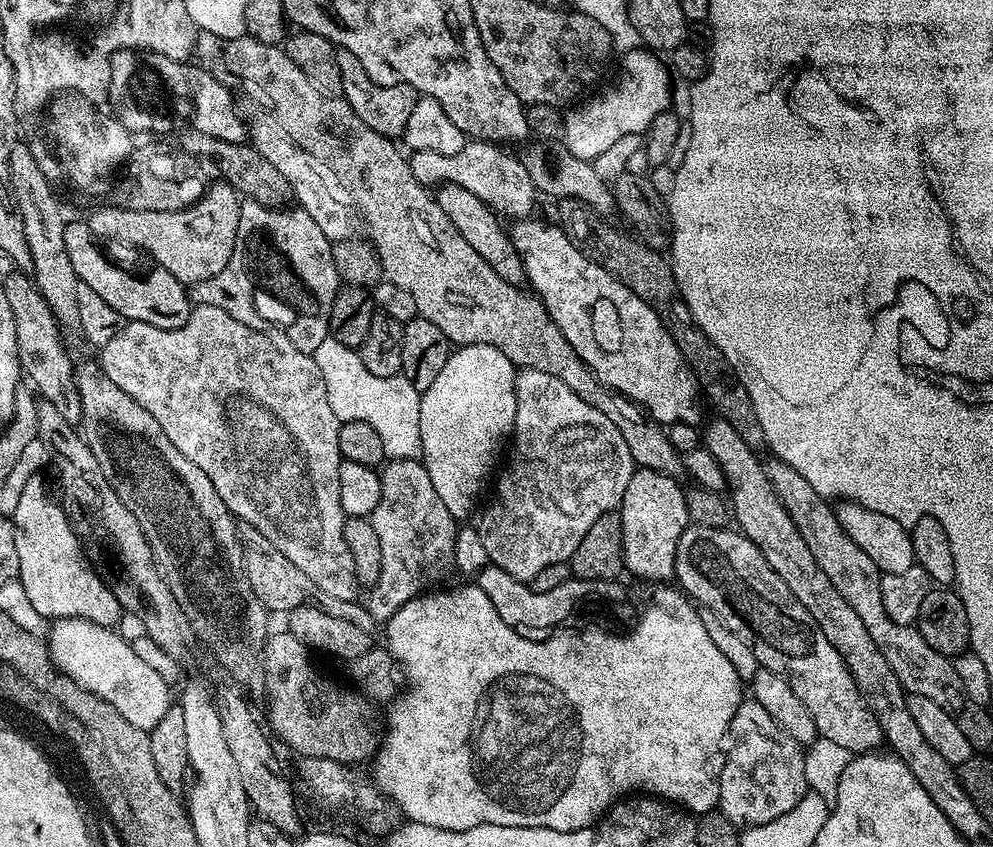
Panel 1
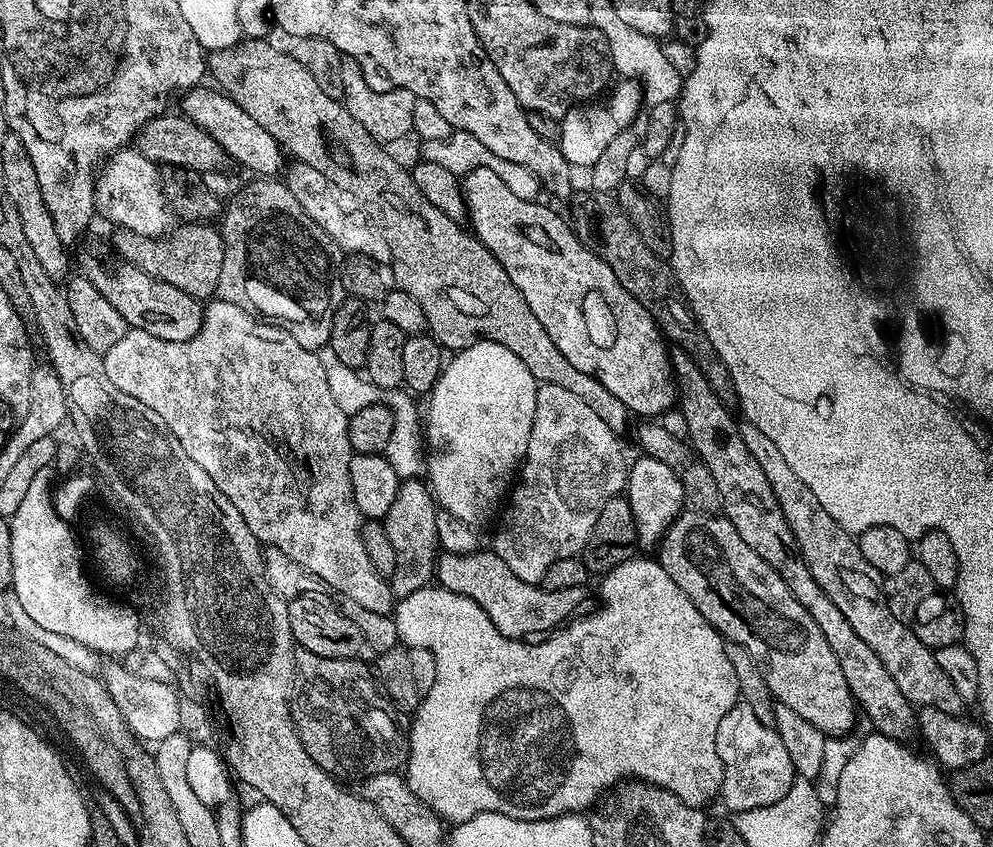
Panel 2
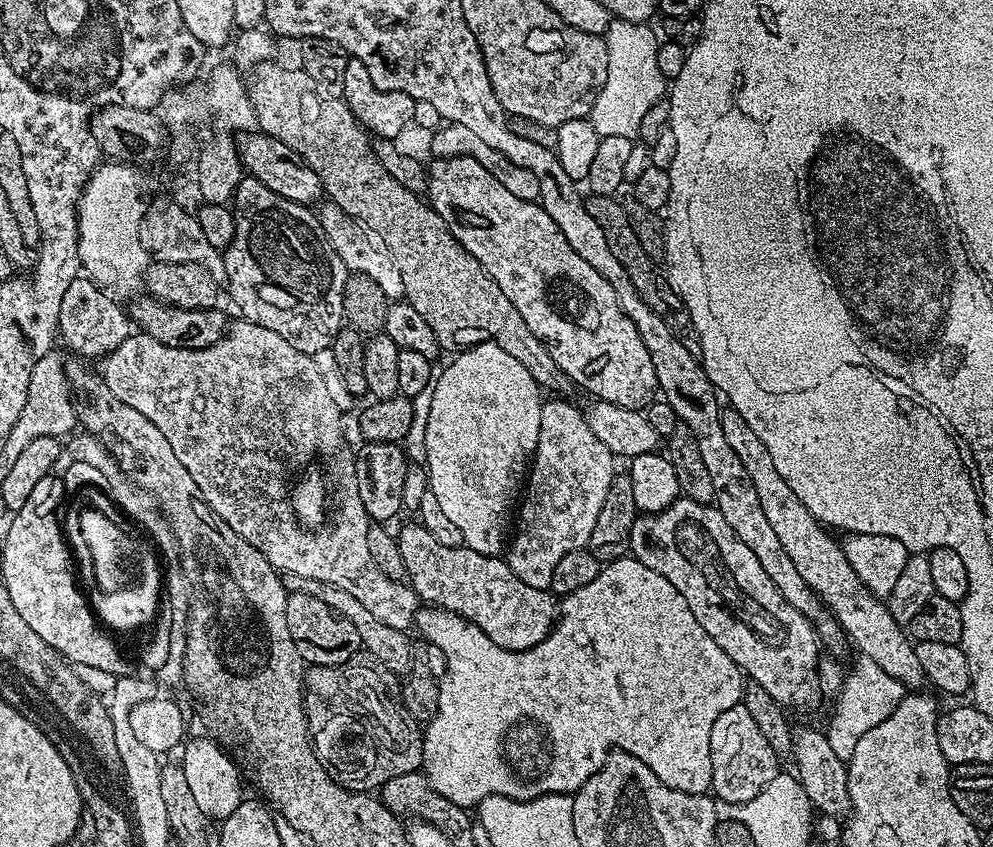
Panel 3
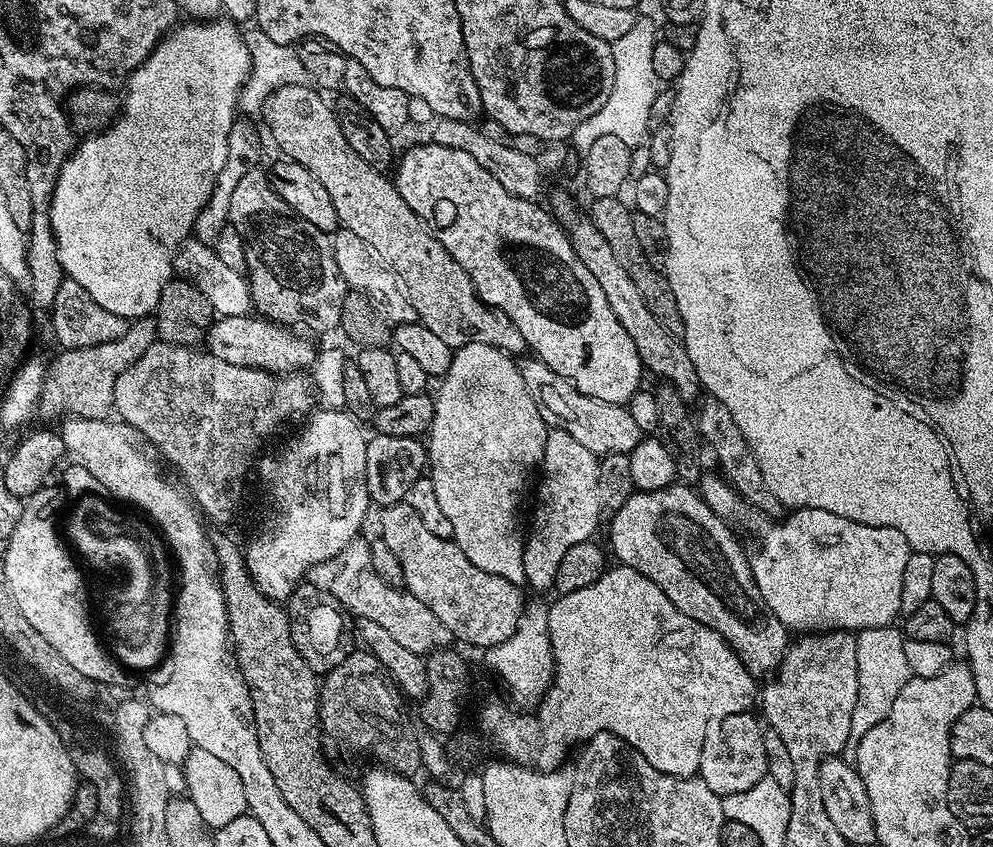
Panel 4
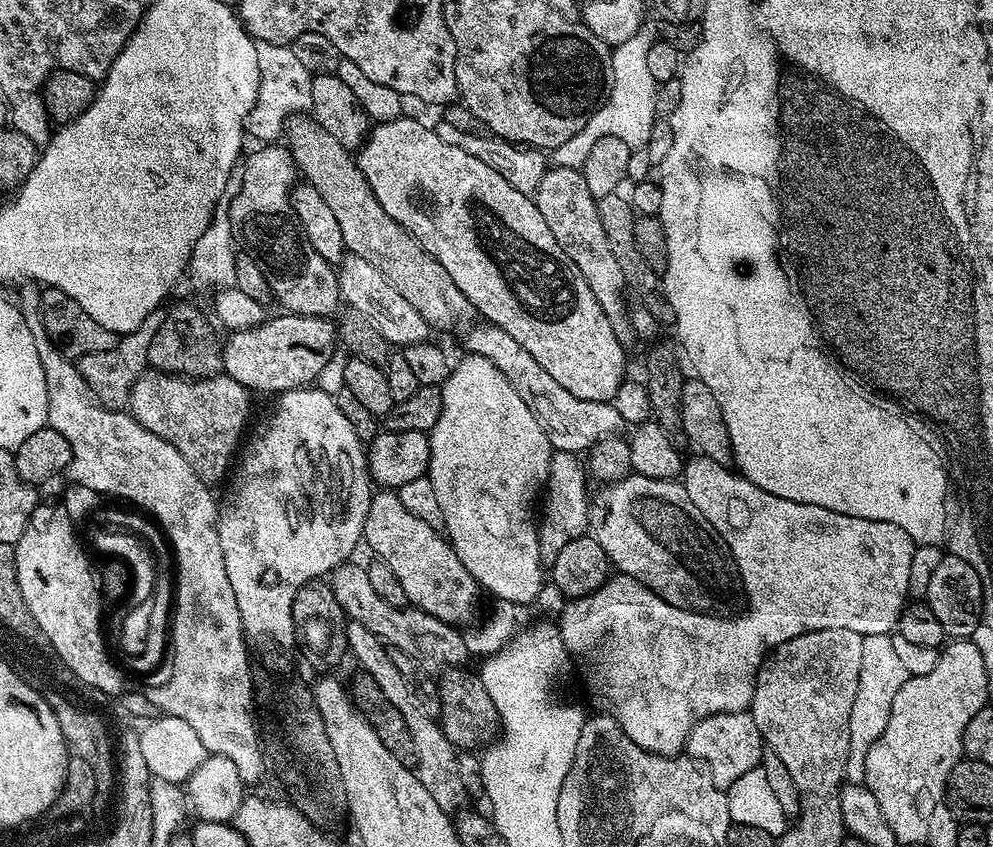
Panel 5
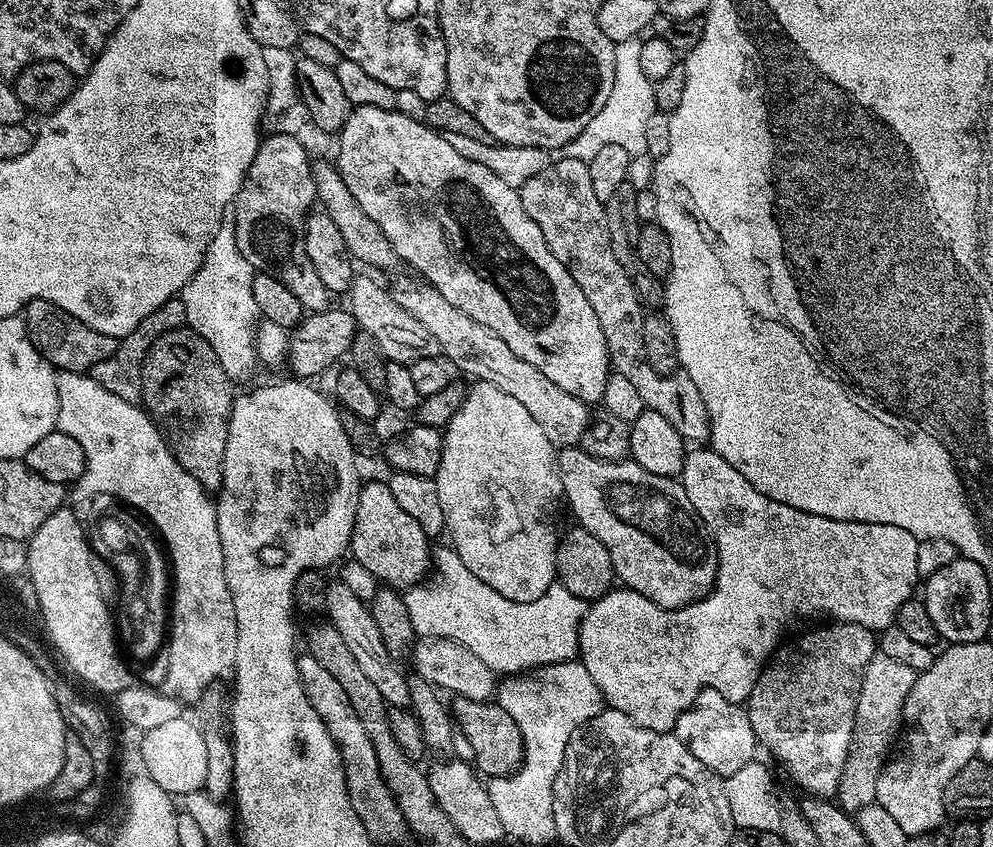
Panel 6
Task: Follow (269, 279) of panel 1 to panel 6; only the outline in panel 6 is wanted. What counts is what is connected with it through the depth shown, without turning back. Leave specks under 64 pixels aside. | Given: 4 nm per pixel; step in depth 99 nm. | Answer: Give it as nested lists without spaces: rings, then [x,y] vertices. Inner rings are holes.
[[[274,133],[272,135],[265,135],[260,141],[254,162],[244,173],[244,185],[240,188],[240,193],[236,196],[234,201],[234,219],[236,222],[236,241],[238,242],[238,250],[242,250],[242,258],[246,258],[246,262],[250,262],[250,266],[256,272],[265,272],[274,278],[278,278],[278,282],[282,282],[282,286],[286,286],[286,290],[290,294],[294,294],[294,298],[298,298],[298,302],[303,306],[305,313],[311,314],[313,312],[324,312],[330,307],[330,294],[326,290],[326,286],[322,286],[322,278],[318,278],[318,274],[314,270],[314,262],[310,262],[310,258],[306,258],[306,250],[304,249],[304,221],[310,215],[308,207],[311,204],[317,203],[316,187],[314,186],[314,174],[312,173],[313,161],[308,160],[308,152],[304,149],[304,144],[299,135],[292,135],[290,133]]]

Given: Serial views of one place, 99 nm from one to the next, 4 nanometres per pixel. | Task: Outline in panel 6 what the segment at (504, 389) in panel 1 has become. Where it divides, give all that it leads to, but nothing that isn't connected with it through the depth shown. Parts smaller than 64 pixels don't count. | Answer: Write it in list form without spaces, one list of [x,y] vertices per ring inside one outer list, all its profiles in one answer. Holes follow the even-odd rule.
[[[476,380],[473,388],[469,387],[464,393],[462,406],[450,418],[450,422],[442,429],[444,445],[442,446],[442,458],[438,462],[438,470],[434,477],[436,489],[438,490],[438,502],[442,502],[442,514],[444,515],[444,527],[446,536],[449,536],[451,547],[455,548],[458,558],[466,562],[466,570],[474,574],[474,578],[482,578],[486,586],[491,586],[502,594],[502,598],[510,598],[514,602],[534,602],[534,598],[542,598],[551,584],[557,583],[556,578],[556,541],[558,531],[556,532],[556,503],[561,503],[562,489],[560,487],[560,471],[556,465],[558,455],[557,445],[546,438],[546,430],[534,422],[534,417],[518,398],[513,398],[511,394],[506,394],[506,390],[498,390],[485,380]]]

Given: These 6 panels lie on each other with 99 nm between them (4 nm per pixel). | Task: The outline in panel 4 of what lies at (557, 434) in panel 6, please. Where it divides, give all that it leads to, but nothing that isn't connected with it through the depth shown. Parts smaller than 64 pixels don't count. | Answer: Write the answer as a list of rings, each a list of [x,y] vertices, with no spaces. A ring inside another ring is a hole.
[[[535,358],[527,359],[524,361],[521,359],[518,367],[522,374],[522,382],[526,382],[530,398],[534,398],[534,402],[545,417],[552,419],[553,416],[565,432],[577,439],[580,445],[586,446],[586,450],[595,452],[597,457],[601,457],[608,456],[611,452],[630,453],[634,450],[634,446],[638,446],[642,434],[634,418],[630,418],[625,405],[590,398],[579,392],[569,380],[562,378],[562,374],[547,368],[542,361]]]

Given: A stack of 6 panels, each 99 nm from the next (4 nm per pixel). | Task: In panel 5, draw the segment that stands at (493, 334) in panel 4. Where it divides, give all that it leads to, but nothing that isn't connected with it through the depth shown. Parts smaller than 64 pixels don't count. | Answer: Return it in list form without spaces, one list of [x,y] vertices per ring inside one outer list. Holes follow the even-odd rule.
[[[304,114],[293,116],[287,123],[286,147],[292,153],[299,175],[329,204],[342,230],[345,249],[382,270],[394,290],[398,290],[398,294],[402,294],[402,298],[426,318],[429,329],[463,329],[477,319],[476,307],[462,290],[458,290],[458,286],[454,286],[450,274],[446,274],[439,262],[404,227],[394,222],[386,210],[382,210],[351,151],[344,149],[333,135]]]

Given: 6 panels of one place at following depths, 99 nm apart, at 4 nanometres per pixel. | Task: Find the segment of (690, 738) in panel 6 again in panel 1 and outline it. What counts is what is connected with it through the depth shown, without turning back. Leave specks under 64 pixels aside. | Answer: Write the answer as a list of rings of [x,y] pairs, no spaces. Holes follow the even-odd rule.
[[[745,699],[738,706],[728,727],[727,739],[730,743],[726,748],[724,769],[720,779],[718,810],[723,816],[730,818],[732,824],[751,826],[774,822],[774,818],[782,818],[782,814],[794,810],[794,806],[798,806],[800,799],[809,792],[805,773],[805,749],[762,708],[756,699]]]

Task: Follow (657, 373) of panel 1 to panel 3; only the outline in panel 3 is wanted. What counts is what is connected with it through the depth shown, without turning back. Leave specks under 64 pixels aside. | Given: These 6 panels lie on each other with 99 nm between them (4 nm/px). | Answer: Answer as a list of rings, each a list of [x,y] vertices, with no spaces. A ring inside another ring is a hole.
[[[455,156],[449,160],[433,159],[427,165],[426,196],[432,208],[448,223],[454,238],[490,274],[494,282],[514,302],[514,310],[522,314],[522,322],[550,350],[550,358],[564,372],[569,381],[593,392],[593,397],[610,402],[614,406],[643,409],[657,395],[658,385],[654,374],[654,362],[650,362],[650,350],[638,334],[638,326],[622,310],[614,292],[614,286],[586,258],[574,252],[574,246],[562,238],[554,218],[546,214],[539,203],[514,198],[486,166],[469,156]]]

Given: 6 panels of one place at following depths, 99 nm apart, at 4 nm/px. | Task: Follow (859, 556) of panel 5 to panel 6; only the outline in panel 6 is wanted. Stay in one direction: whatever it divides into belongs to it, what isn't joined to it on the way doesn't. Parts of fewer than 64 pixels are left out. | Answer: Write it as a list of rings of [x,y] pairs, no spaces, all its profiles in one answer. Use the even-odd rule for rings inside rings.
[[[696,446],[696,448],[687,453],[684,457],[684,471],[682,473],[682,483],[686,490],[686,498],[696,505],[696,513],[702,518],[716,516],[719,512],[740,512],[740,520],[724,520],[720,524],[720,544],[718,540],[718,555],[720,558],[720,567],[716,570],[716,586],[708,595],[701,600],[693,600],[684,608],[663,608],[650,598],[642,598],[632,588],[623,586],[613,587],[612,591],[606,593],[602,598],[591,601],[587,605],[584,617],[580,623],[580,650],[578,659],[580,663],[592,668],[592,677],[594,682],[604,691],[604,703],[607,707],[614,710],[622,710],[626,718],[630,718],[638,726],[654,732],[672,732],[675,729],[678,718],[682,713],[692,707],[692,703],[698,698],[698,694],[703,688],[713,688],[718,690],[718,694],[727,696],[730,702],[743,705],[748,699],[748,695],[754,690],[761,672],[764,671],[764,665],[772,658],[773,652],[776,651],[781,643],[784,631],[791,626],[795,620],[804,620],[807,616],[828,616],[829,621],[839,622],[842,624],[857,624],[866,626],[873,632],[879,634],[886,628],[891,628],[896,623],[896,615],[902,606],[902,602],[913,599],[915,590],[918,588],[918,581],[921,579],[918,574],[918,546],[920,541],[915,536],[911,536],[902,526],[886,526],[885,524],[867,524],[866,522],[854,522],[853,520],[835,520],[834,518],[822,518],[818,514],[810,514],[798,510],[794,506],[786,506],[777,500],[766,498],[722,454],[718,454],[710,446]]]

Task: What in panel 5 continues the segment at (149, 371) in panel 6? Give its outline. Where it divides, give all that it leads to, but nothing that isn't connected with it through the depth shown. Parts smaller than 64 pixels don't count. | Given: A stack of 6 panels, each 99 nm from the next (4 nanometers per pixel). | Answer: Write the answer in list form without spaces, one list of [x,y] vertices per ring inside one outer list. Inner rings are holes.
[[[176,304],[172,309],[167,309],[158,334],[154,334],[150,342],[149,365],[155,371],[167,372],[173,376],[203,378],[217,375],[224,366],[222,344],[219,339],[216,341],[213,321],[209,320],[204,317],[202,309],[195,308],[192,304]]]

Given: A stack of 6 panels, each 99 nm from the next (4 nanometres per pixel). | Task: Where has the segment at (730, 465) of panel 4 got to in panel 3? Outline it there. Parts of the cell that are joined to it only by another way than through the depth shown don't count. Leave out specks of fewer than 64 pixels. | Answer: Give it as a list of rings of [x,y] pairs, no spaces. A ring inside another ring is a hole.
[[[731,406],[720,409],[722,431],[726,434],[734,454],[738,454],[738,462],[746,466],[750,478],[754,482],[754,490],[758,490],[758,502],[762,502],[762,510],[774,526],[774,534],[778,534],[778,542],[782,542],[782,550],[790,554],[790,562],[798,569],[798,574],[806,578],[813,592],[824,601],[833,616],[844,630],[845,637],[857,648],[861,656],[871,658],[892,678],[904,684],[905,689],[920,690],[925,687],[926,677],[918,662],[916,644],[909,633],[890,614],[887,603],[873,596],[858,578],[854,566],[846,558],[841,541],[835,540],[833,533],[817,520],[810,510],[802,504],[802,498],[782,482],[782,474],[774,470],[774,462],[770,458],[770,450],[762,446],[762,438],[746,426],[746,418],[738,414]]]

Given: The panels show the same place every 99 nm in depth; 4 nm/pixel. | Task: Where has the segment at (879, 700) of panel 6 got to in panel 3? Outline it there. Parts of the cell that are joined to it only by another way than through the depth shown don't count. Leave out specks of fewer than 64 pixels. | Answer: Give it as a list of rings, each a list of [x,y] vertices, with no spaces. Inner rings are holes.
[[[859,655],[856,658],[854,670],[841,681],[840,694],[834,710],[834,716],[825,729],[828,742],[838,758],[847,762],[854,754],[858,740],[867,730],[885,721],[898,706],[898,702],[906,694],[904,684],[892,678],[871,658]]]

